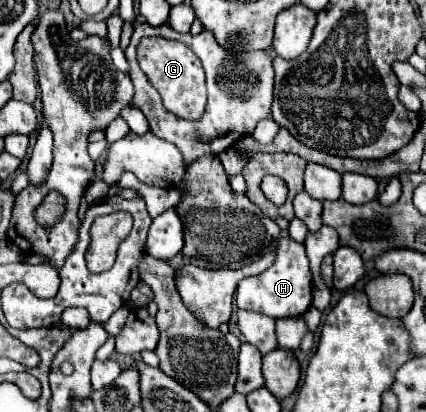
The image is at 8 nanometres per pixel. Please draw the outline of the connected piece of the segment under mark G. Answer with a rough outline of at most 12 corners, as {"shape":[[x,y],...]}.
{"shape":[[143,37],[137,61],[169,113],[191,121],[207,103],[187,47]]}

